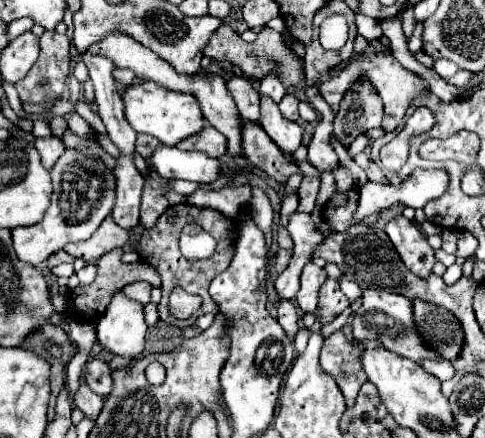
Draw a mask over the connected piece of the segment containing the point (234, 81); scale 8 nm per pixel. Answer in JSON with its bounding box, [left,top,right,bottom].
[227,76,259,124]

